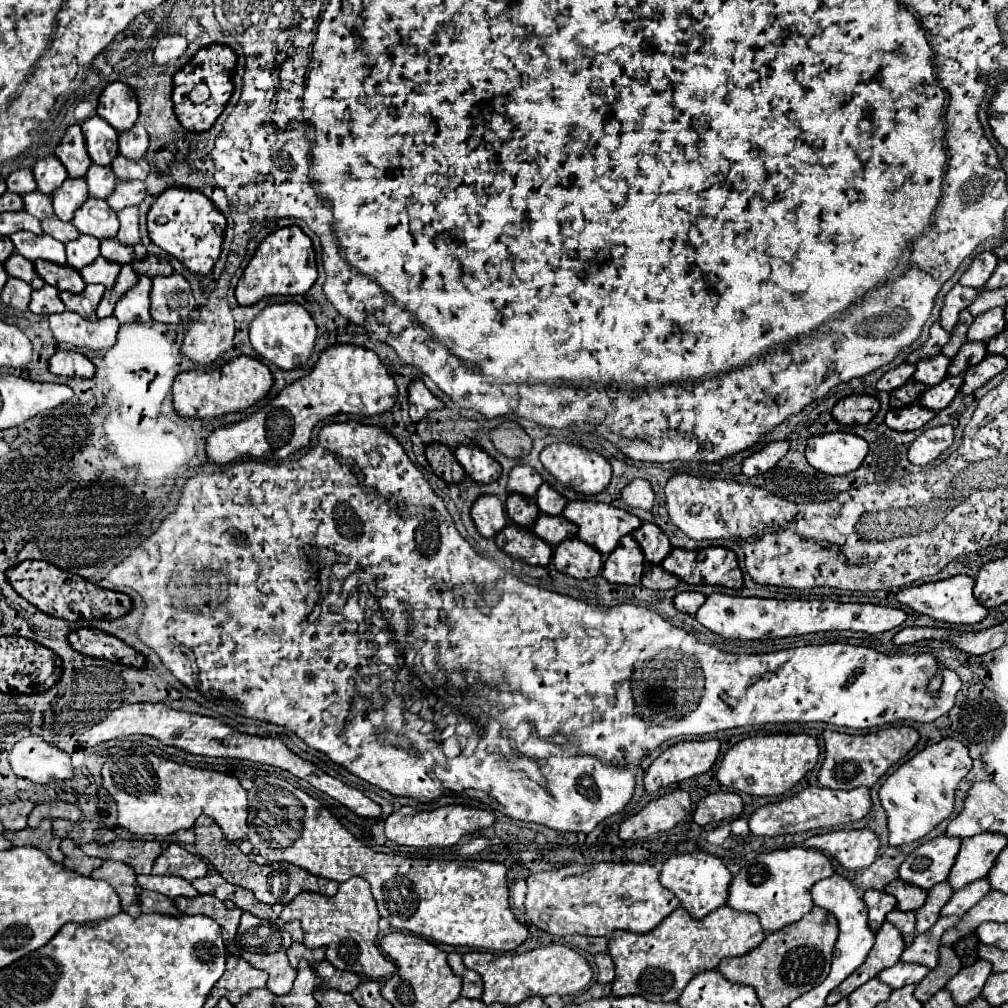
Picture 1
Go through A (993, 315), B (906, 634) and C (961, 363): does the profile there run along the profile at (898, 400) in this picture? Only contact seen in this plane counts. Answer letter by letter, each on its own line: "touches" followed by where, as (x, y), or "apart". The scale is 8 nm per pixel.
A: apart
B: apart
C: apart

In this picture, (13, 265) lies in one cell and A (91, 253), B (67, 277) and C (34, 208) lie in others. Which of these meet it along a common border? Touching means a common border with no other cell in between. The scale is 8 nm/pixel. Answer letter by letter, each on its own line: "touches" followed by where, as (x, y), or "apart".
A: apart
B: touches (38, 273)
C: apart

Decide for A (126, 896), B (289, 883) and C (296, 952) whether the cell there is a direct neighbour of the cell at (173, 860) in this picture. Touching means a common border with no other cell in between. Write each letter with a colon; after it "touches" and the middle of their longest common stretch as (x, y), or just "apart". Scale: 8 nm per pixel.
A: apart
B: touches (204, 859)
C: apart

